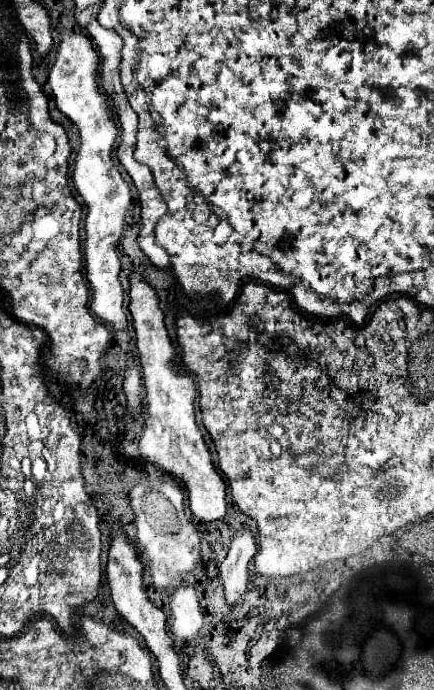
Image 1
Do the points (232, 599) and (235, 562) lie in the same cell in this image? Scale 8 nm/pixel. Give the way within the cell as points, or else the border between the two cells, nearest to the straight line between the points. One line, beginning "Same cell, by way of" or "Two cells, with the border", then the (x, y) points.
Same cell, by way of (234, 581)

